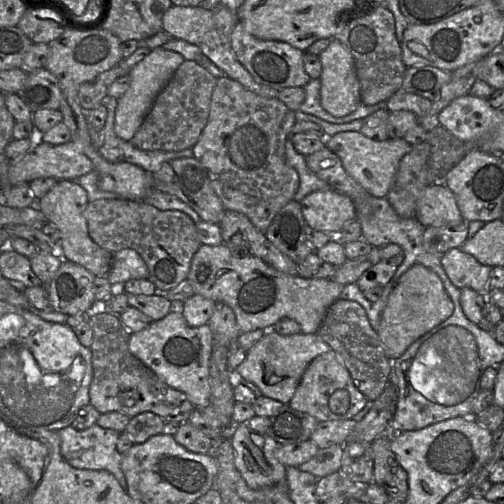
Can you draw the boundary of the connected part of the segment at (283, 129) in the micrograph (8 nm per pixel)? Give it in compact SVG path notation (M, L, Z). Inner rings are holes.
M219 77L216 80L215 87L212 92L210 110L207 123L198 139L196 144L192 147L194 157L202 164L204 168L207 169L211 176L212 187L216 192L217 196L220 198L224 208L226 210L231 210L244 214L252 224L261 232L265 232L266 229L271 224L277 213L291 200L299 188L300 180L297 171L289 166L286 162L285 157L285 143L288 139L288 135L291 132L293 125L296 122L295 111L289 109L285 103L283 103L279 98L267 98L255 94L254 92L246 89L239 82L225 77Z

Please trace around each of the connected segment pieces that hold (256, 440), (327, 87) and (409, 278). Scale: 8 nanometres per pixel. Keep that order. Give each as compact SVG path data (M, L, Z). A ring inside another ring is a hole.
M247 423L235 424L231 444L235 467L251 489L286 482L286 467L275 457L278 443L267 433L255 432Z
M332 38L318 57L322 66L319 77L321 106L335 117L352 113L362 103L352 54Z
M415 264L397 281L382 312L378 336L390 360L399 358L418 338L447 320L454 303L440 277L429 268Z

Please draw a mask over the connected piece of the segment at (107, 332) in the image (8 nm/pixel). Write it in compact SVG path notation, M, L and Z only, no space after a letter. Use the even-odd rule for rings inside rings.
M101 307L91 312L89 320L93 330L91 344L93 379L89 390L89 404L100 414L120 412L129 418L152 412L165 422L186 422L194 409L186 395L159 378L152 370L132 355L129 350L131 333L116 314Z

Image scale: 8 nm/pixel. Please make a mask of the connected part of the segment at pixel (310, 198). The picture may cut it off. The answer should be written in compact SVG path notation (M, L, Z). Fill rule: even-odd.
M334 189L312 192L299 203L306 224L331 237L338 234L346 222L356 219L354 202Z

